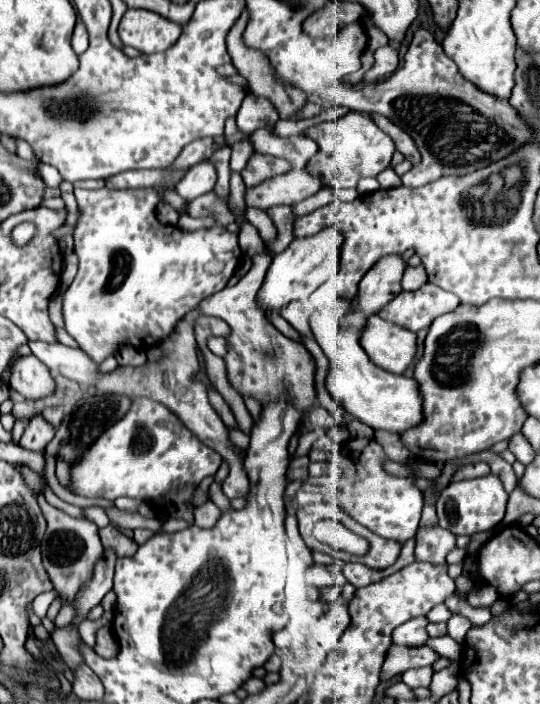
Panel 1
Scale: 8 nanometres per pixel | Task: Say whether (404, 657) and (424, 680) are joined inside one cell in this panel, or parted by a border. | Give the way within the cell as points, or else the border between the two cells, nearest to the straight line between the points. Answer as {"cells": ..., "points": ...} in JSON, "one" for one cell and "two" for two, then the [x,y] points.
{"cells":"two","points":[[399,678],[404,672],[406,672],[406,670],[423,668],[426,666],[432,667]]}

